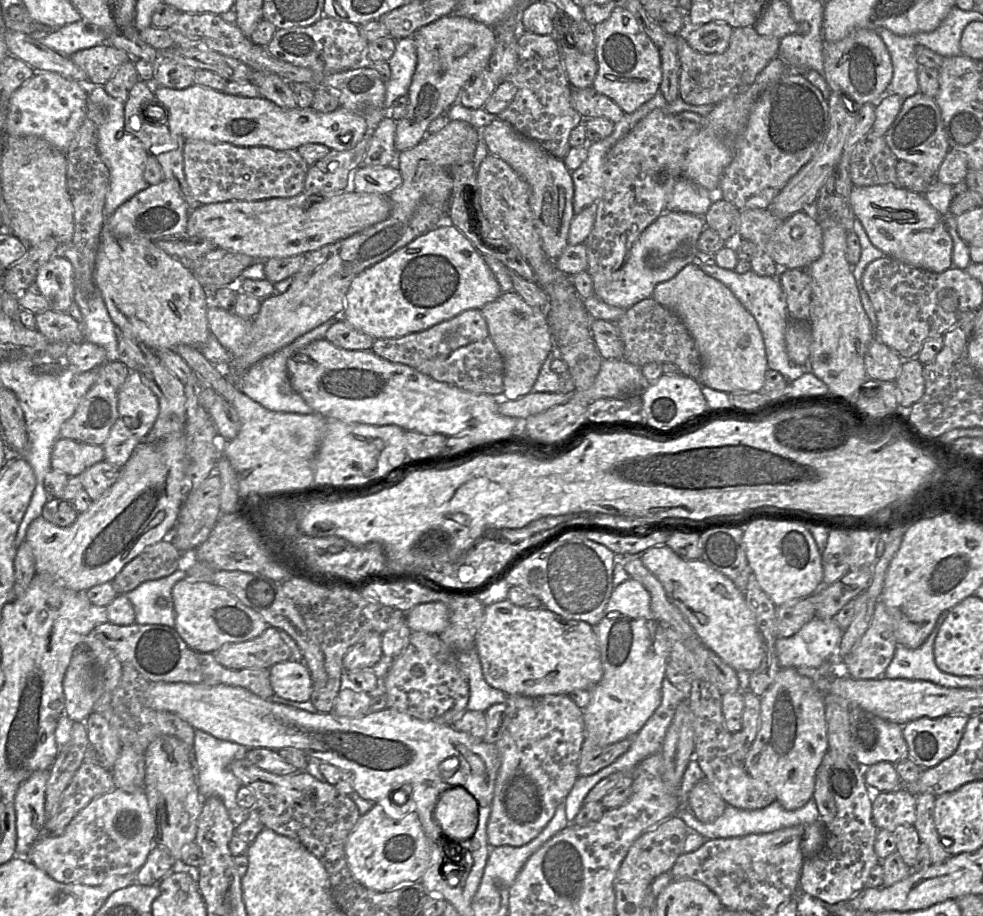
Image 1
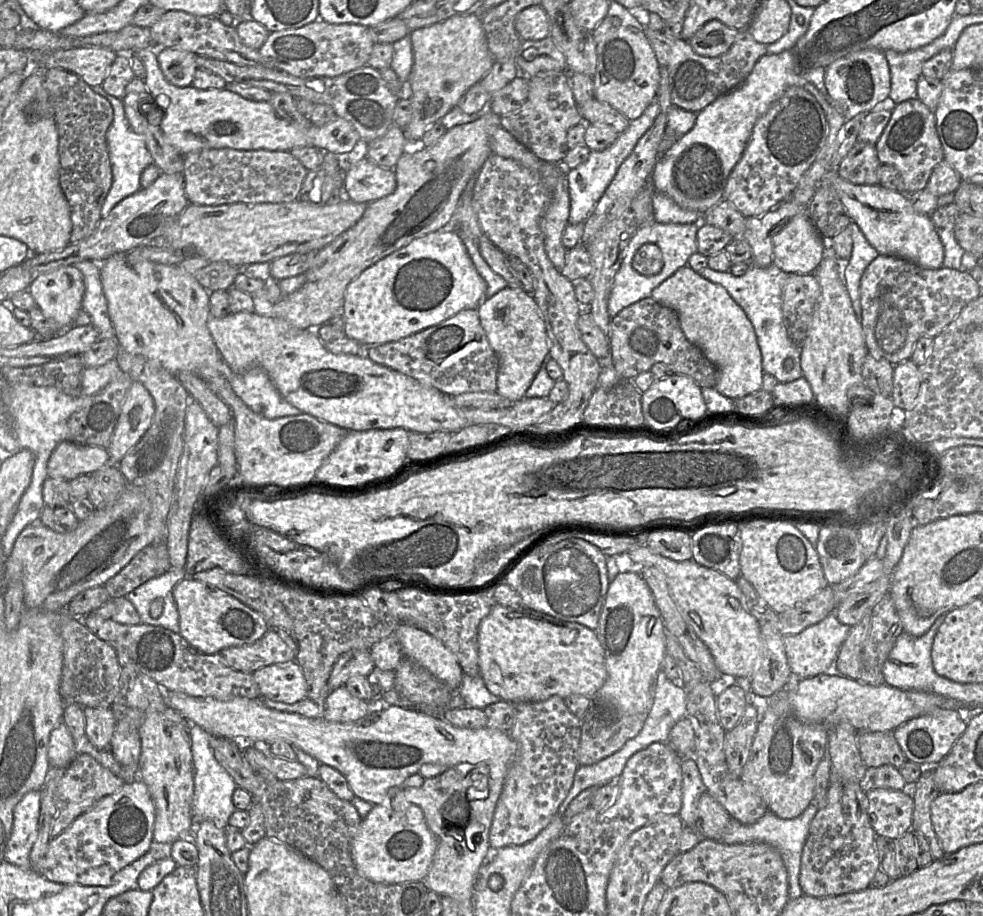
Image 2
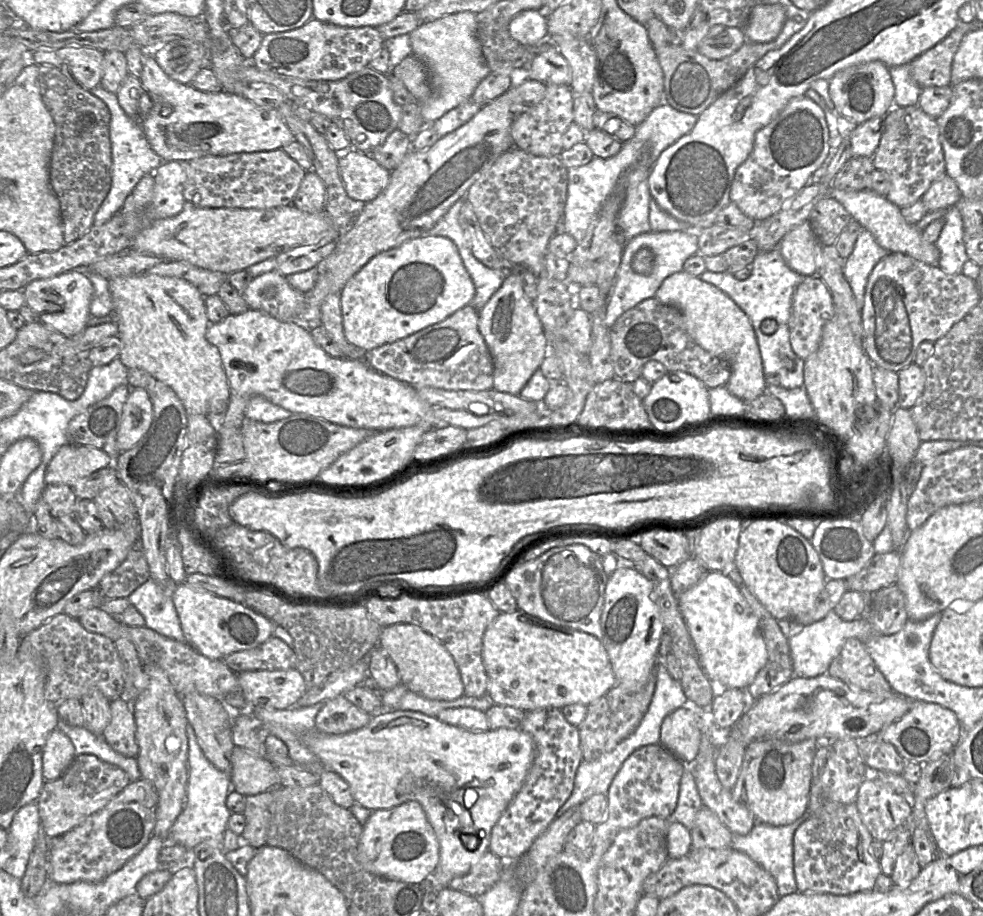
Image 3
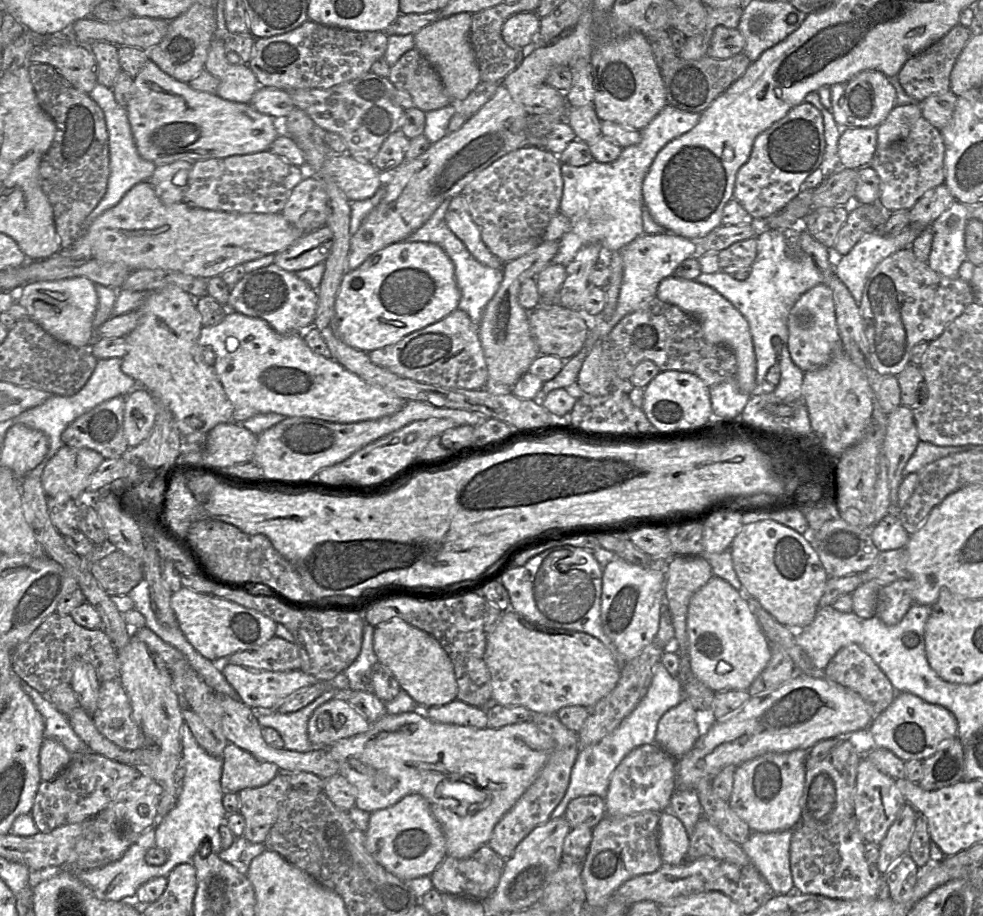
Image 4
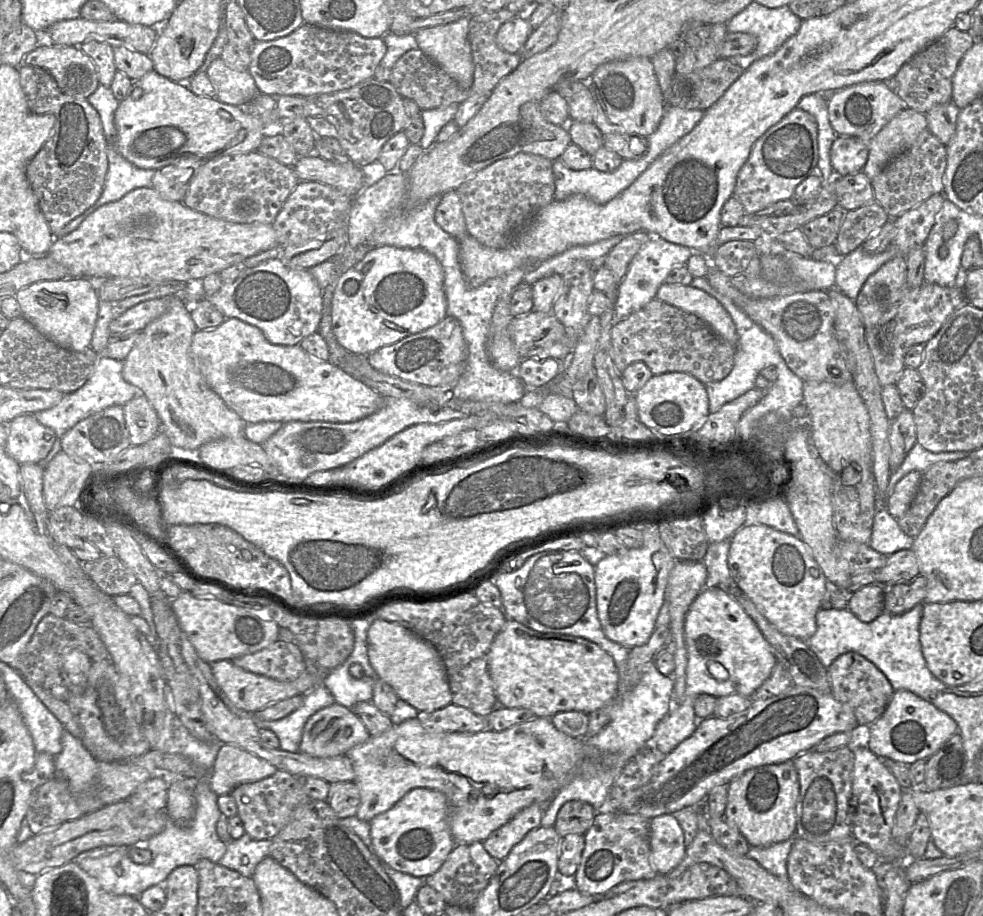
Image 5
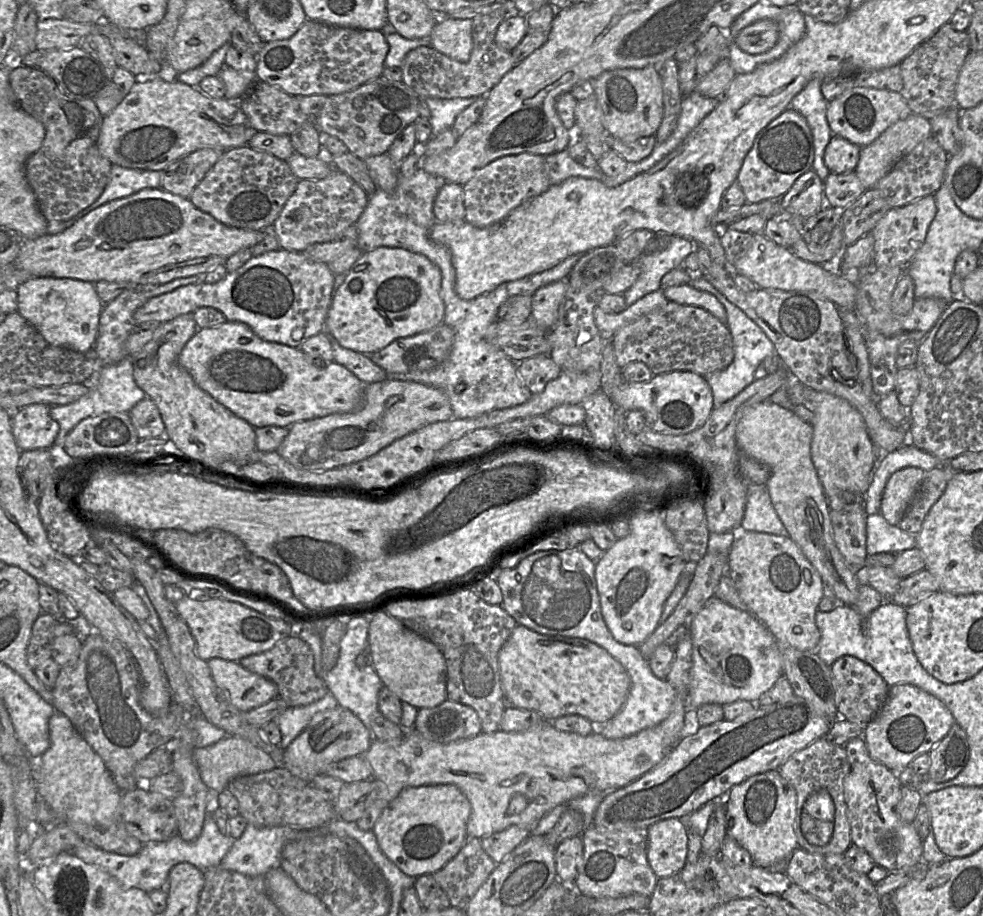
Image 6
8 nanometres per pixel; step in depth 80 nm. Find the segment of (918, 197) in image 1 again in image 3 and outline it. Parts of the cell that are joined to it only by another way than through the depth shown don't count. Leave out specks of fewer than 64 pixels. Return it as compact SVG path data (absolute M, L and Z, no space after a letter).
M832 187L830 197L836 199L867 231L876 242L888 253L903 253L928 265L937 265L939 250L935 243L930 243L923 238L922 231L916 224L909 224L901 214L901 208L870 189L861 191L845 191Z

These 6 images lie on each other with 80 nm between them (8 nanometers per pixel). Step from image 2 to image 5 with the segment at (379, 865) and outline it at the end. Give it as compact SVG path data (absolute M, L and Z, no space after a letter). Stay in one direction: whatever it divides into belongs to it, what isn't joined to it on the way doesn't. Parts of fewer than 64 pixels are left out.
M429 788L408 791L387 811L370 822L370 836L374 853L391 868L426 878L443 864L456 842L449 824L450 805L445 794Z

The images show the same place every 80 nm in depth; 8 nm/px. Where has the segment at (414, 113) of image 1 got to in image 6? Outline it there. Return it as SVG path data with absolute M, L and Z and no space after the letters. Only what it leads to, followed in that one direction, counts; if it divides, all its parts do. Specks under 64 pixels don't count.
M437 17L428 44L459 62L467 62L472 50L472 20Z

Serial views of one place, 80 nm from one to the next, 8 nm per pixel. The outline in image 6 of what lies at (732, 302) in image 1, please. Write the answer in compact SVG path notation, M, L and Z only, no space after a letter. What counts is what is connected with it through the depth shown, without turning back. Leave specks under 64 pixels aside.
M690 284L669 287L663 290L669 302L703 308L726 325L727 314L721 303L711 294L694 289Z

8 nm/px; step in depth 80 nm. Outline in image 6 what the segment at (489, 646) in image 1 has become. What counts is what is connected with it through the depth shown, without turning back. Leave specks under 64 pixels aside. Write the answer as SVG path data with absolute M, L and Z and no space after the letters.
M517 624L498 653L504 696L509 705L534 710L543 719L578 714L602 725L624 705L631 680L621 663L584 638L544 635Z

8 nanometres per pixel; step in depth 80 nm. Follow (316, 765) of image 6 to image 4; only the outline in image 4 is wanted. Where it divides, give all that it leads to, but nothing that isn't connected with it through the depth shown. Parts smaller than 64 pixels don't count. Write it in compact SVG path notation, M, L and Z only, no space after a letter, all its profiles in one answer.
M339 695L318 707L308 721L307 734L314 748L328 748L334 742L366 732L370 728L367 719Z

